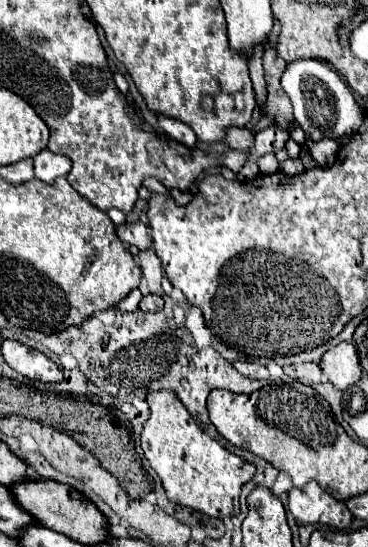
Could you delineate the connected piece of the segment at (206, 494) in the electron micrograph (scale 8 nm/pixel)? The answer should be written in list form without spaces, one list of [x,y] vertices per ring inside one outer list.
[[[172,391],[148,393],[146,403],[150,405],[150,417],[144,423],[140,445],[152,469],[158,473],[166,497],[176,505],[190,507],[218,519],[238,515],[240,489],[254,477],[256,467],[230,453],[198,429]]]

